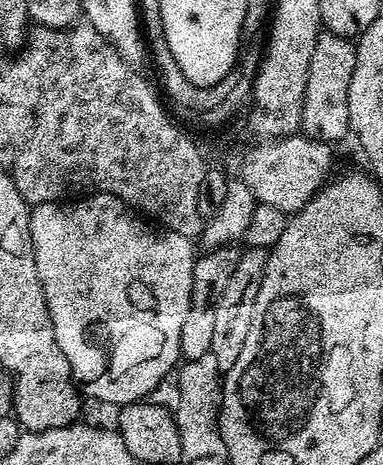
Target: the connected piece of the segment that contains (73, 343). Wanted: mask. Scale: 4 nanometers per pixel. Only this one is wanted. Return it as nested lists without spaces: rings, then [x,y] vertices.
[[[58,201],[56,203],[42,203],[37,209],[37,240],[39,241],[39,257],[41,258],[41,264],[43,269],[47,273],[49,278],[49,288],[51,293],[55,293],[55,305],[57,306],[57,319],[63,325],[65,330],[65,343],[71,349],[71,357],[75,361],[75,369],[77,370],[80,382],[94,395],[97,399],[110,399],[111,402],[120,404],[122,401],[133,401],[141,395],[144,391],[149,391],[152,387],[157,387],[160,383],[165,383],[169,379],[169,374],[176,369],[177,363],[182,362],[183,355],[183,337],[185,336],[185,330],[187,329],[187,317],[191,317],[191,305],[195,305],[195,293],[197,292],[197,281],[199,278],[199,260],[197,257],[197,241],[198,236],[196,234],[192,235],[194,232],[189,229],[182,229],[180,227],[171,227],[165,225],[158,225],[156,222],[150,221],[144,214],[138,213],[133,209],[125,209],[129,211],[113,211],[112,202],[101,201],[105,203],[93,203],[90,207],[72,207],[74,204],[69,201]]]

